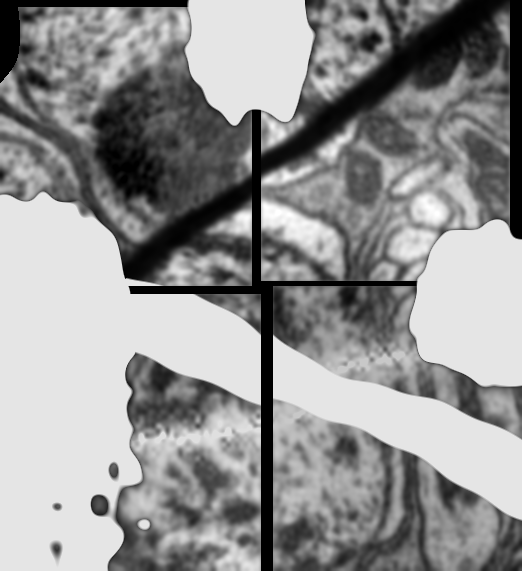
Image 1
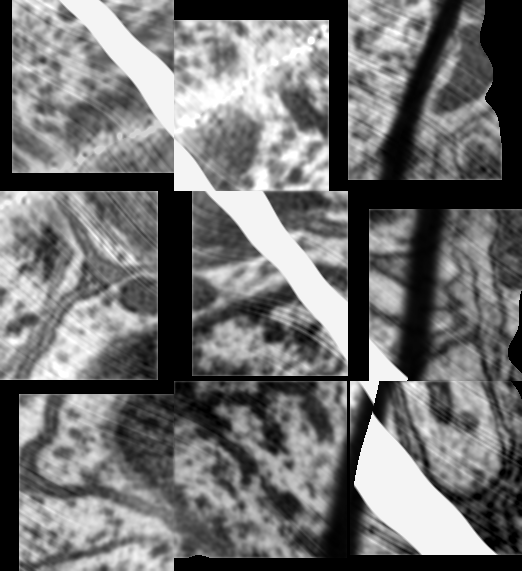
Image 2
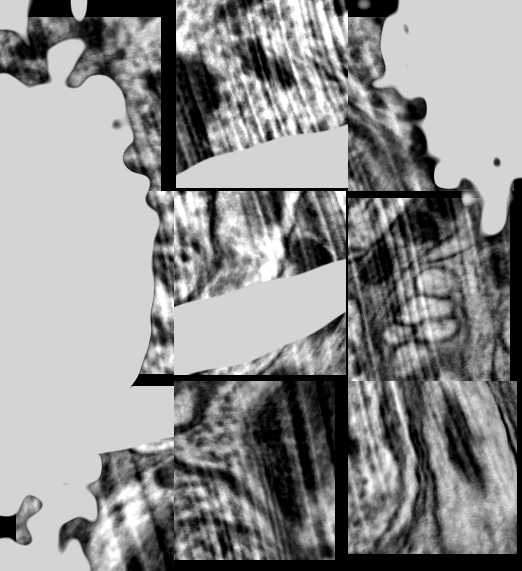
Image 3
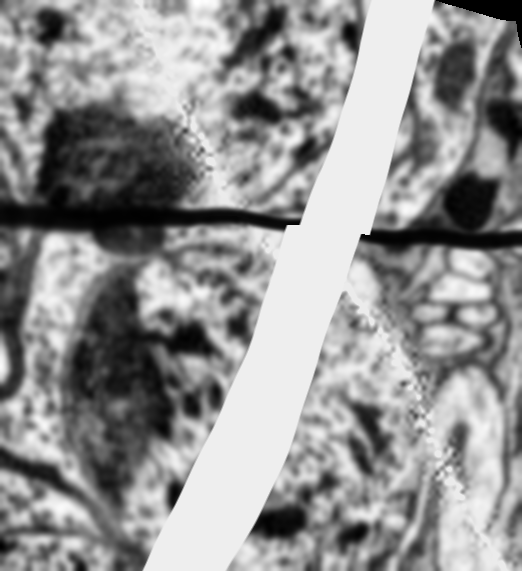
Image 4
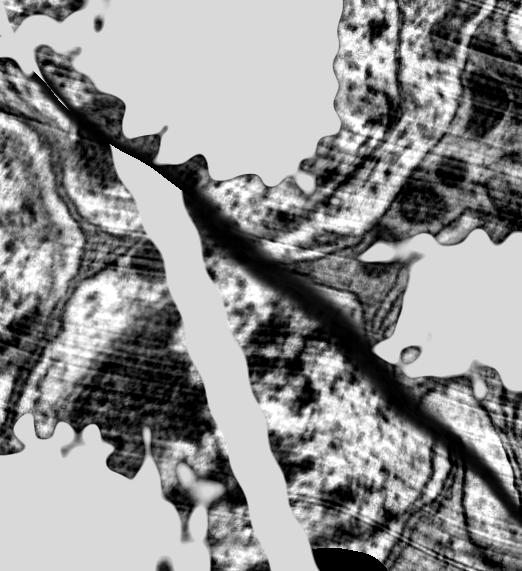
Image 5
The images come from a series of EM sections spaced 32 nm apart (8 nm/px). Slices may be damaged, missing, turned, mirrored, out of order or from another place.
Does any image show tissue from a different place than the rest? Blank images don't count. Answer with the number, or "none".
none

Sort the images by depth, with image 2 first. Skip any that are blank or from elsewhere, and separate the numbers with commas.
2, 1, 5, 3, 4

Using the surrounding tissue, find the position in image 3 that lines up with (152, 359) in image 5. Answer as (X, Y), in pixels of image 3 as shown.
(173, 552)

